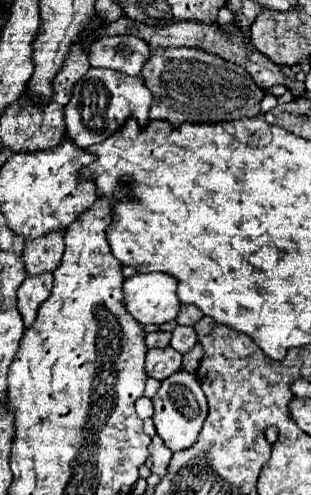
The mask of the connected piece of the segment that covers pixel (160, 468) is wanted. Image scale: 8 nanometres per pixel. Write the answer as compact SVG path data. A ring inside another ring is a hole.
M158 435L152 437L152 443L150 443L150 449L148 449L148 451L150 451L150 455L148 455L146 467L148 467L152 473L164 477L164 475L166 475L166 467L168 467L170 457L172 457L172 451L166 449L164 441L162 441Z

